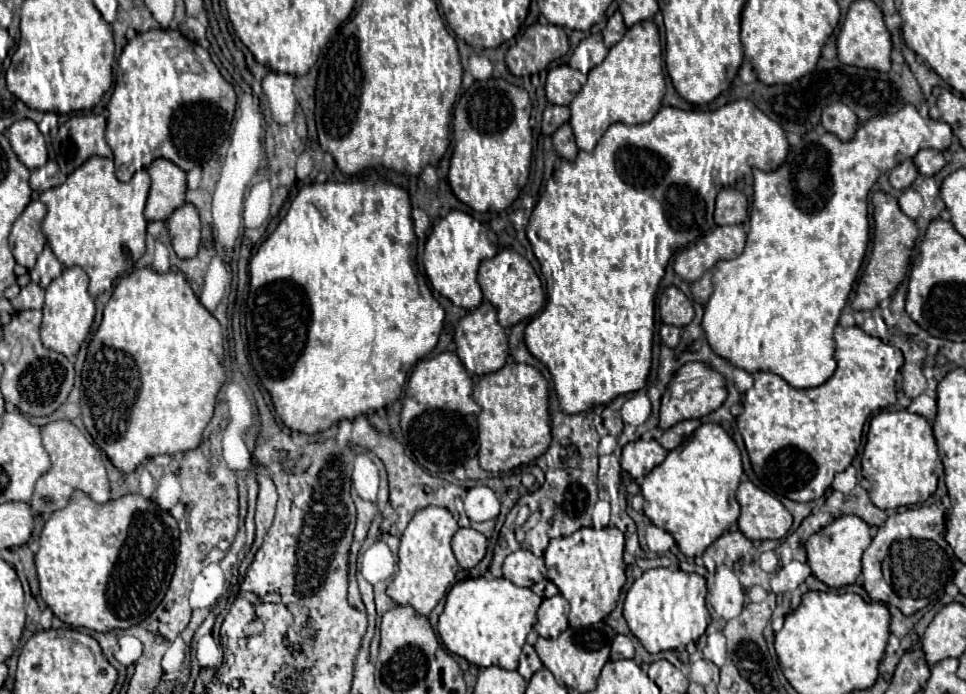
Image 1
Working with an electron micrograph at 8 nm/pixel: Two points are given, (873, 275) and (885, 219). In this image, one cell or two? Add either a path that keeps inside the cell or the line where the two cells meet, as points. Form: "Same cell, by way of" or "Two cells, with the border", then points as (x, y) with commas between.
Same cell, by way of (880, 247)

